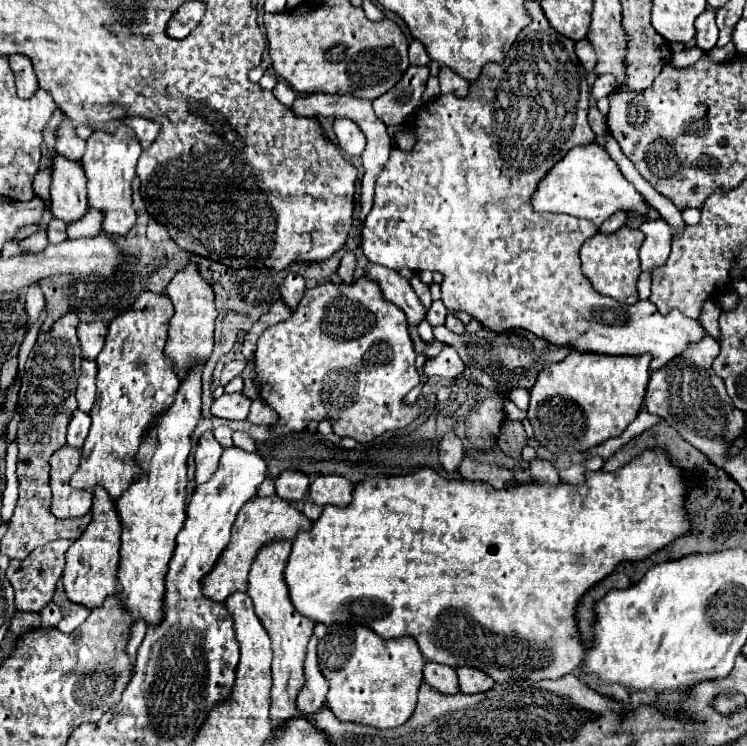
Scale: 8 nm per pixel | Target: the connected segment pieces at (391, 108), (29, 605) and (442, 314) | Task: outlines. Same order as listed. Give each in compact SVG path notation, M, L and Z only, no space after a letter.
M410 65L398 85L374 101L374 113L386 125L406 123L422 105L422 93L428 75L430 65Z
M58 539L58 541L52 541L52 543L46 543L38 549L34 549L26 559L12 559L8 569L6 569L6 579L10 581L10 585L14 587L14 593L16 593L16 611L20 613L28 613L28 611L42 611L54 597L54 591L56 591L56 581L60 579L62 575L62 569L64 569L64 553L68 551L68 547L72 545L74 541L68 541L68 539Z
M434 301L432 307L430 307L428 313L426 313L426 321L428 321L432 327L434 327L434 325L444 325L446 315L448 315L448 309L444 307L444 303L442 303L442 301Z

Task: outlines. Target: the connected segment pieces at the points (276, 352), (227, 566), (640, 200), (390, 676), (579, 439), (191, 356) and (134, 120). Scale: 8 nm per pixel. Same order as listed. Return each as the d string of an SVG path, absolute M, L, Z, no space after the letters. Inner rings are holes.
M366 277L356 279L352 285L322 283L308 289L288 321L268 327L258 339L256 371L262 381L260 395L276 415L278 423L272 425L274 435L304 431L310 421L328 419L340 437L352 437L358 443L370 443L386 431L408 427L412 421L428 411L426 396L408 405L404 397L418 385L414 367L414 347L406 327L406 315L382 297L376 283Z
M272 495L272 497L256 497L252 501L248 501L236 521L234 521L234 527L232 527L232 543L224 549L222 557L218 559L214 571L210 575L204 577L202 581L202 591L208 599L212 601L218 601L218 603L224 603L226 597L230 597L232 593L236 591L246 591L248 589L248 571L250 571L250 565L256 557L256 553L266 545L266 543L272 543L272 541L282 541L282 539L288 539L288 541L294 541L298 531L308 531L312 527L312 521L298 509L294 509L288 501Z
M596 143L570 149L570 153L566 153L566 157L540 181L532 197L532 207L536 211L566 213L572 217L588 219L598 227L616 211L634 213L638 217L646 217L650 211L650 205L642 193L638 193L634 185L622 175L608 151Z
M330 625L318 641L318 663L330 685L326 705L340 721L392 729L410 719L416 709L426 659L412 637L382 639L364 625Z
M570 351L568 357L560 363L554 363L546 367L542 373L538 373L536 385L530 389L530 409L528 419L534 427L536 441L552 451L554 455L572 455L572 453L584 453L606 439L618 437L642 411L646 387L650 381L650 353L644 355L618 355L618 357L602 357L598 353L574 353Z
M188 265L170 281L166 295L174 305L174 317L170 319L170 331L166 341L166 355L170 357L176 375L184 379L196 365L206 363L212 353L212 347L214 347L212 337L214 337L214 321L216 321L214 291L200 277L196 265Z
M130 117L126 121L130 125L130 129L134 131L134 135L138 137L142 149L148 149L154 141L154 137L158 137L160 133L160 125L156 125L156 121L152 119L142 119L142 117Z

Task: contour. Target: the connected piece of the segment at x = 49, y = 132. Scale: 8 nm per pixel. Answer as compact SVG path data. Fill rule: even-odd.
M56 109L56 111L54 111L54 117L46 123L46 129L44 129L44 143L46 143L48 159L50 159L48 169L52 169L54 157L58 155L58 153L56 153L56 131L58 131L58 127L62 125L62 121L64 121L64 113L60 113L60 111Z

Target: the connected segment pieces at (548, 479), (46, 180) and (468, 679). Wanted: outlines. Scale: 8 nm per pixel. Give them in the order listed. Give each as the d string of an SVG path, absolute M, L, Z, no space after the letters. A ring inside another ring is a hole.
M534 459L530 463L530 471L532 471L532 479L542 481L542 483L550 483L554 485L556 481L560 481L558 471L554 469L554 465L550 461L542 461L542 459Z
M40 169L34 177L34 191L38 197L50 197L50 173L48 169Z
M460 667L458 679L460 679L460 691L468 693L468 695L484 693L484 691L492 689L492 685L494 685L494 681L486 673L482 673L474 667Z

